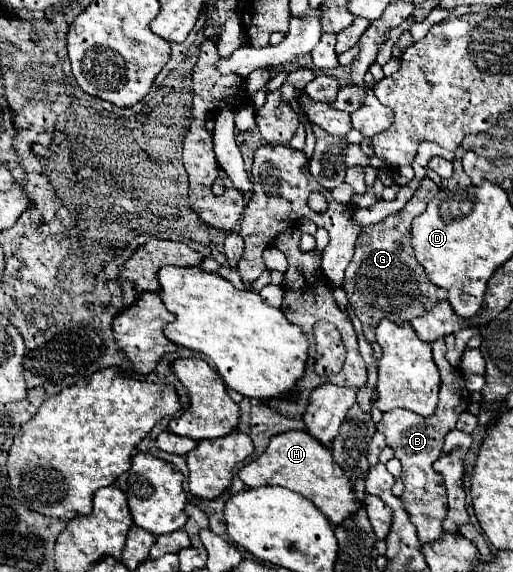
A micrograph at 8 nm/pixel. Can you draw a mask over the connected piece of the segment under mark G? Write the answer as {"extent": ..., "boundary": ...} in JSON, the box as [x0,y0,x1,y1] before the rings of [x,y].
{"extent":[343,178,447,358],"boundary":[[[423,178],[421,188],[405,204],[403,210],[387,216],[377,224],[363,226],[361,236],[357,238],[357,244],[355,244],[355,256],[349,268],[345,270],[343,290],[347,294],[351,308],[355,311],[355,316],[363,324],[363,332],[369,344],[373,346],[375,358],[381,356],[381,346],[375,340],[375,326],[379,324],[381,318],[389,318],[401,324],[415,316],[421,316],[421,312],[427,312],[439,300],[447,300],[447,292],[429,282],[423,268],[417,266],[417,260],[413,260],[413,248],[409,248],[409,228],[413,218],[425,210],[425,204],[437,192],[439,192],[439,186],[433,180]]]}

